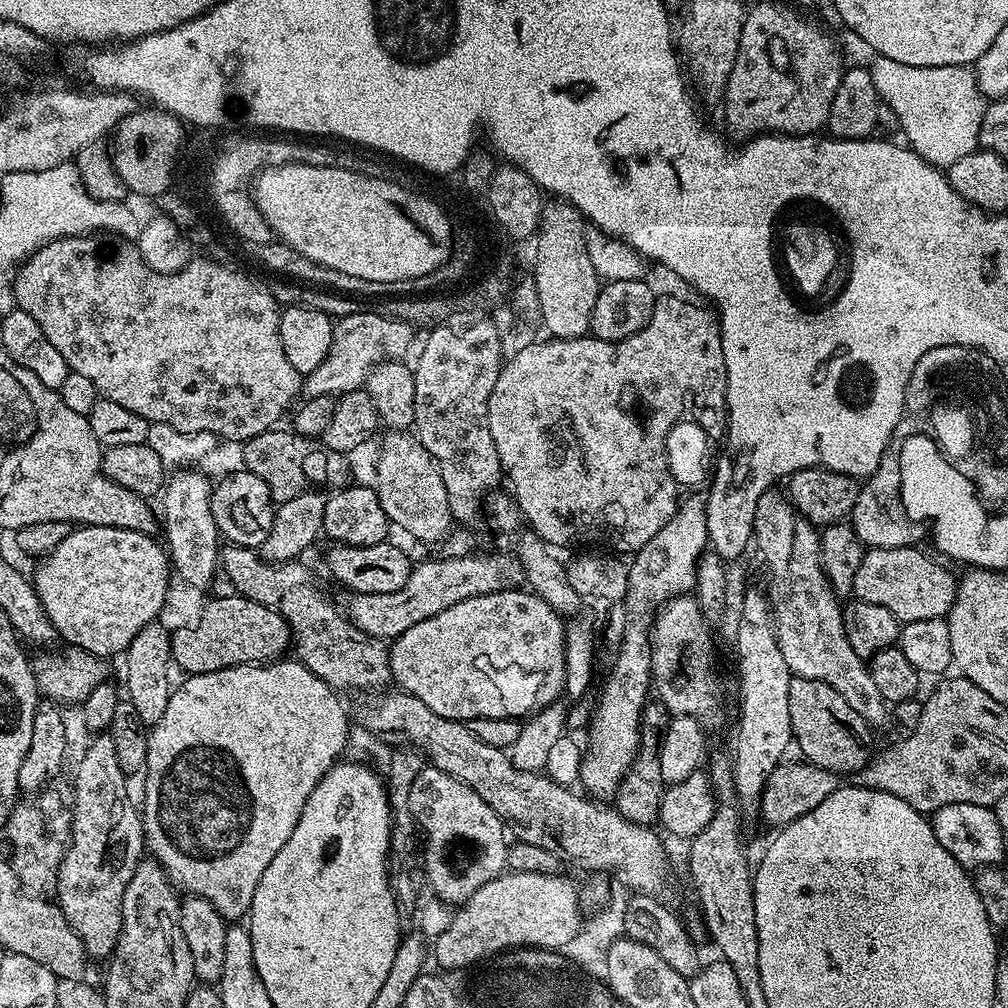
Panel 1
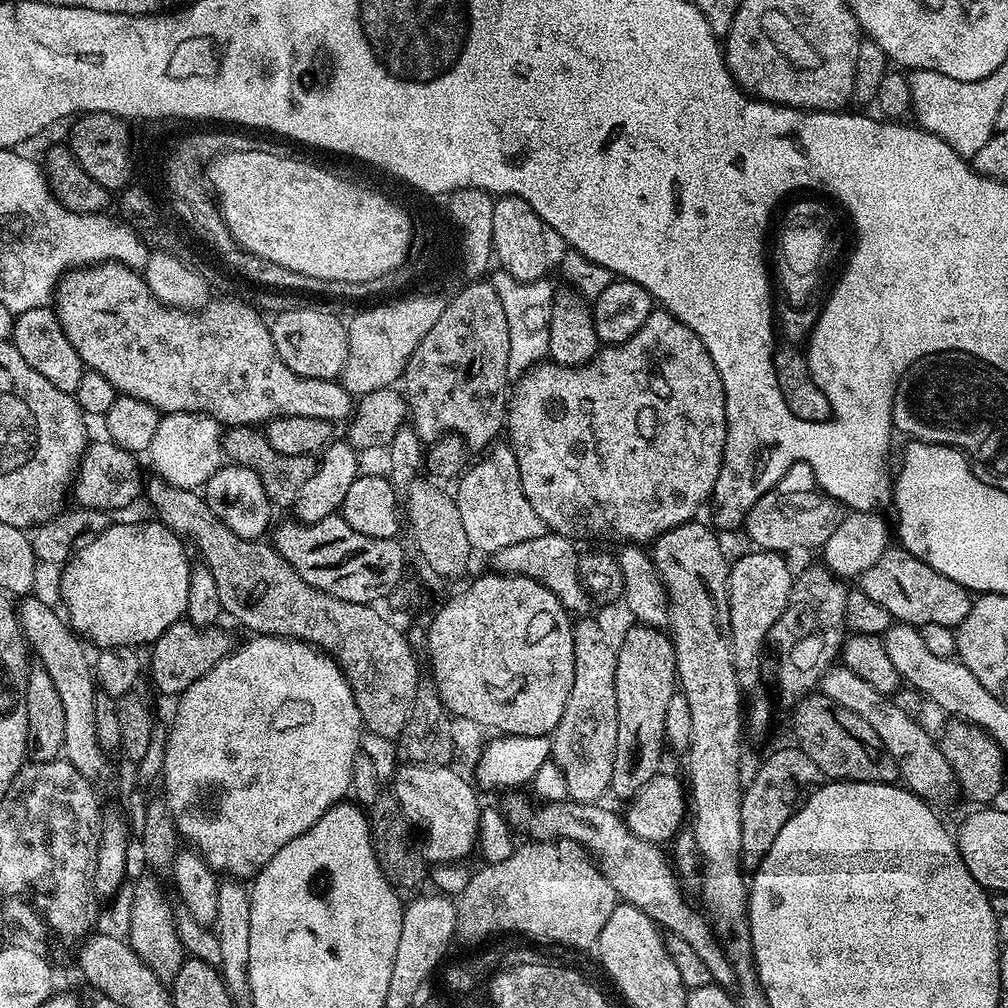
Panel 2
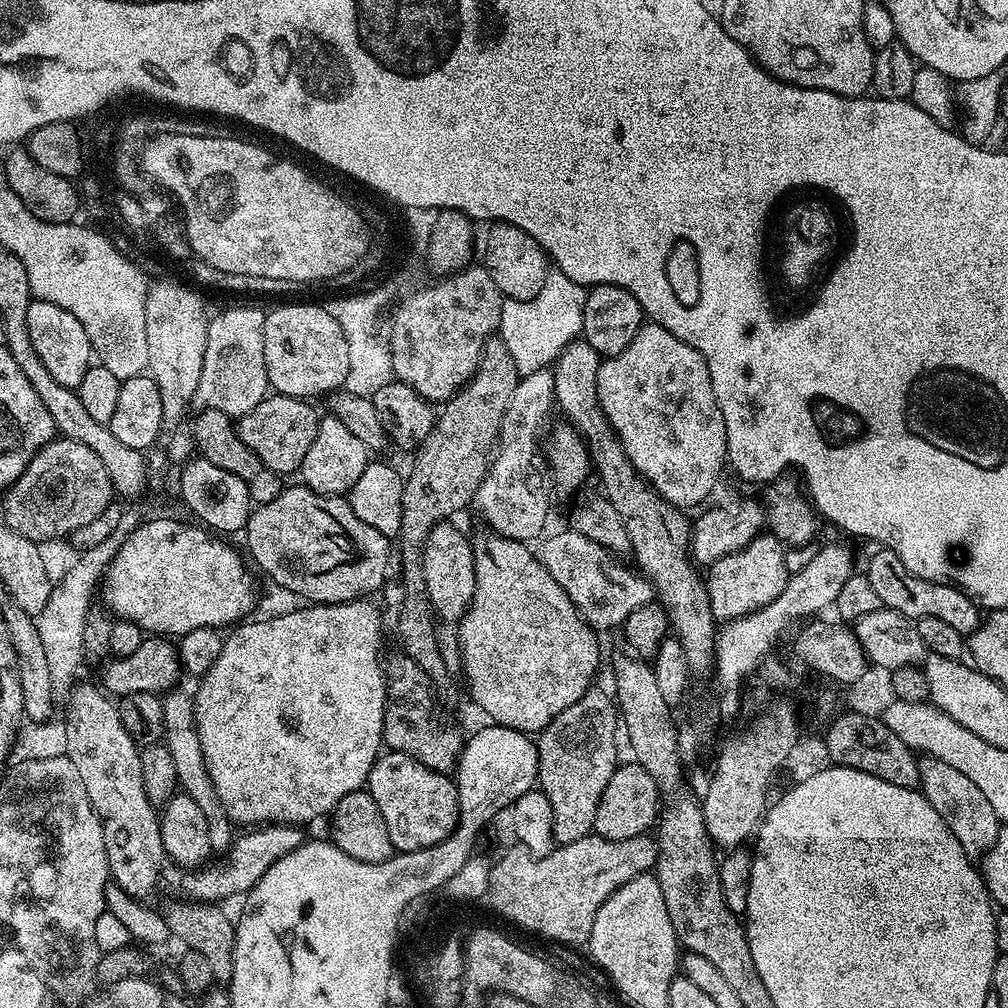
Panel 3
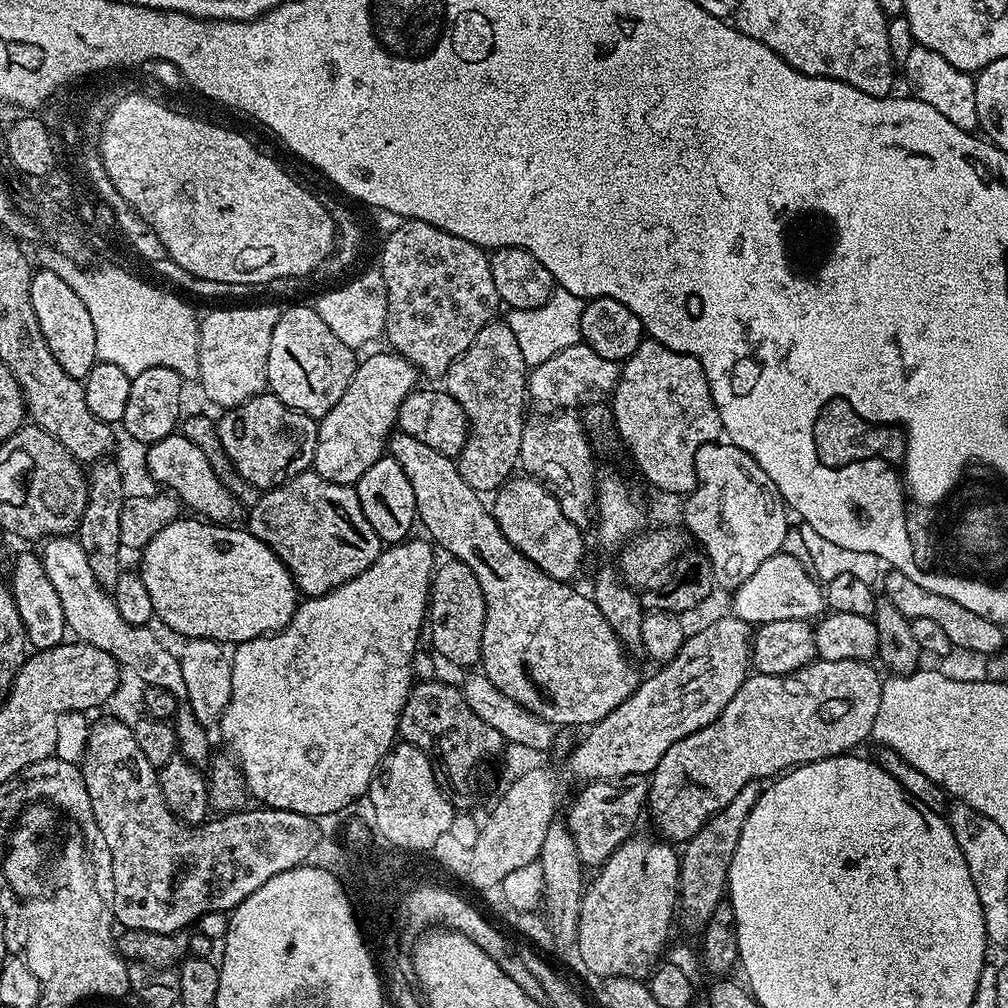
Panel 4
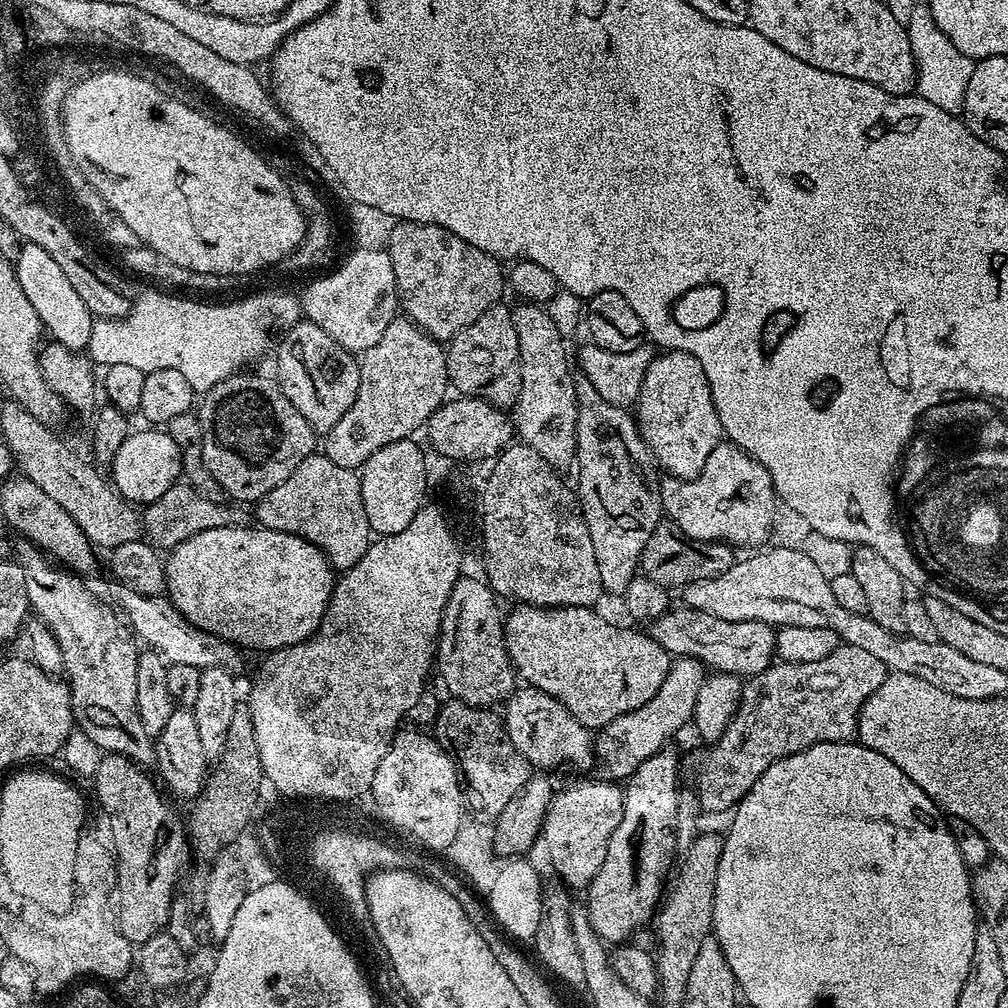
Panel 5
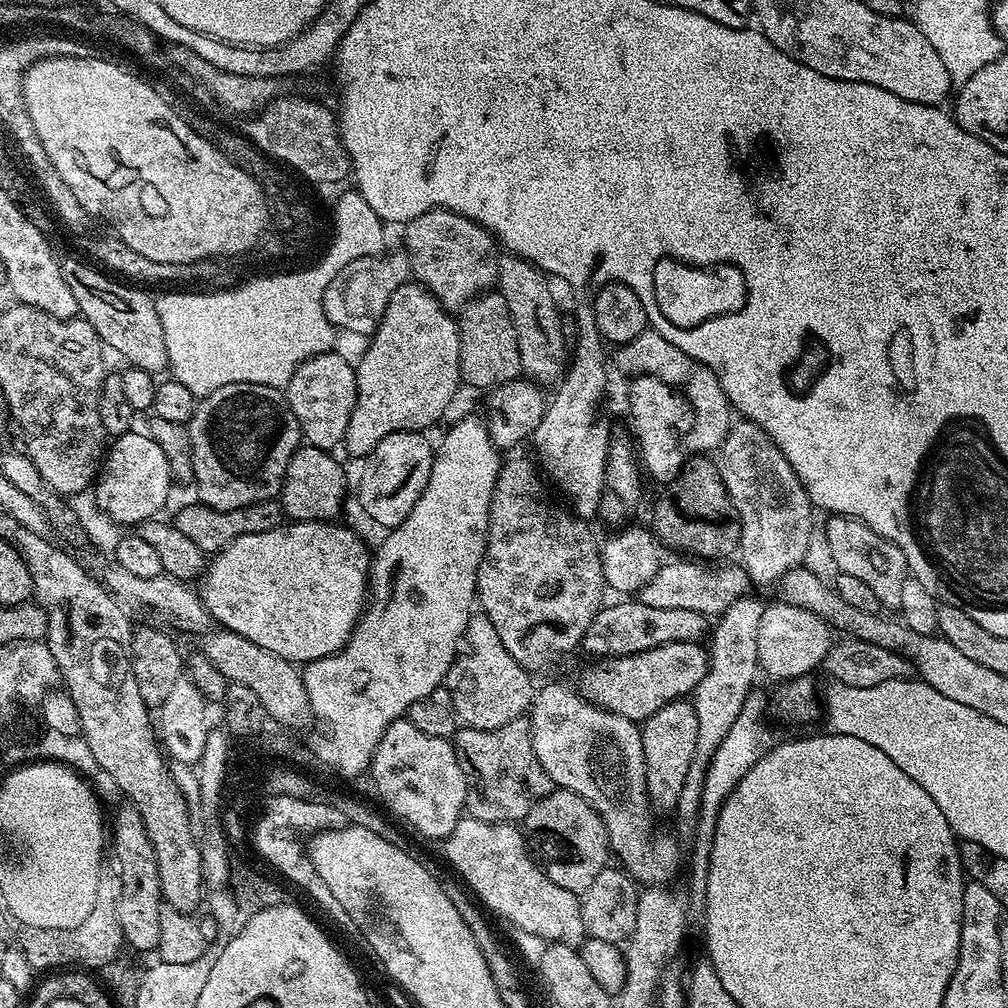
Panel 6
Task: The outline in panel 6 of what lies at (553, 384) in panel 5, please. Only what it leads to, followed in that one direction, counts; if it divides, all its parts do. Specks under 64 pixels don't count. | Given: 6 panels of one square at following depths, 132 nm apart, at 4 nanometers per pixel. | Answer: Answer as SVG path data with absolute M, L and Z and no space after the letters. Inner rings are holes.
M511 254L500 256L496 284L506 298L506 306L510 306L510 318L518 334L520 366L525 377L541 386L548 386L552 379L555 381L566 368L566 347L560 320L562 310L556 305L556 296L548 283L549 277L529 260Z

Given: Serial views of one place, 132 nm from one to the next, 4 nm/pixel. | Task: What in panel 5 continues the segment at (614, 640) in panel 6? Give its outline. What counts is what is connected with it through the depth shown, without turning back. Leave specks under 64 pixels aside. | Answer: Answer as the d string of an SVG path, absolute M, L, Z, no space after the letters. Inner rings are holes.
M679 607L664 612L646 628L648 635L654 638L654 642L658 642L658 646L667 650L669 656L690 656L700 660L705 669L713 673L728 672L741 678L762 674L762 670L774 662L777 629L773 625L757 620L714 618L714 614L706 614L702 610Z

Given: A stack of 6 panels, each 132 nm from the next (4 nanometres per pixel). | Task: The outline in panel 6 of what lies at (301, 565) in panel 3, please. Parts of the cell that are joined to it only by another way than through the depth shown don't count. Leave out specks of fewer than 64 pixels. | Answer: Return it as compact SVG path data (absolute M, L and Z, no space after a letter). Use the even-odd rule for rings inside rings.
M301 446L286 466L284 484L278 497L283 515L289 521L323 520L332 522L344 508L344 495L348 492L348 476L335 460L331 451L311 446Z

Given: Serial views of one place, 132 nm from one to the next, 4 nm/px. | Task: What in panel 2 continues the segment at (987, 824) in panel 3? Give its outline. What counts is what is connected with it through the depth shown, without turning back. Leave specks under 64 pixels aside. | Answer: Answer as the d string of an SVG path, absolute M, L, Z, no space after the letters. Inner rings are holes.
M833 666L820 679L818 692L826 698L833 699L839 706L853 711L867 725L872 726L881 738L882 746L893 756L900 771L899 779L906 785L908 791L920 797L921 800L941 806L947 800L958 796L958 785L954 770L950 770L950 762L942 754L937 737L931 736L919 723L917 717L905 714L894 706L891 695L874 690L870 682L860 678L843 666Z

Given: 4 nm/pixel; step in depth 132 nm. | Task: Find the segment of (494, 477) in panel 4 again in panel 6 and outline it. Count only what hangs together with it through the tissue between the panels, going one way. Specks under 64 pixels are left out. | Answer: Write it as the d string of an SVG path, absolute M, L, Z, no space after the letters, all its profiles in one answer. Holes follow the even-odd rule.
M489 290L477 296L459 313L460 374L465 385L491 390L497 384L517 379L521 375L518 334L510 318L510 306L498 290Z

